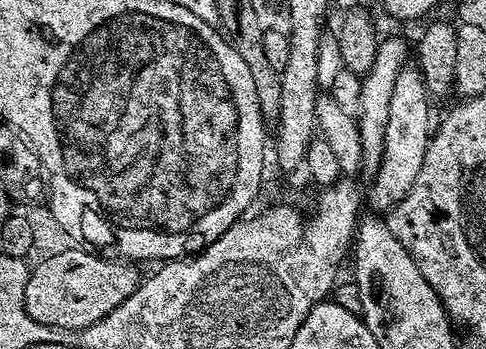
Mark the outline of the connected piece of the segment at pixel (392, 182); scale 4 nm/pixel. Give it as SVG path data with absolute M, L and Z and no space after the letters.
M405 68L397 76L397 84L393 86L393 100L389 104L389 124L385 128L385 148L383 159L378 170L374 171L371 191L366 191L365 198L371 201L372 211L386 212L406 196L409 188L413 188L413 180L417 180L417 172L421 172L421 164L425 164L425 152L431 145L433 122L431 126L431 106L429 95L423 83L423 74L417 68Z

